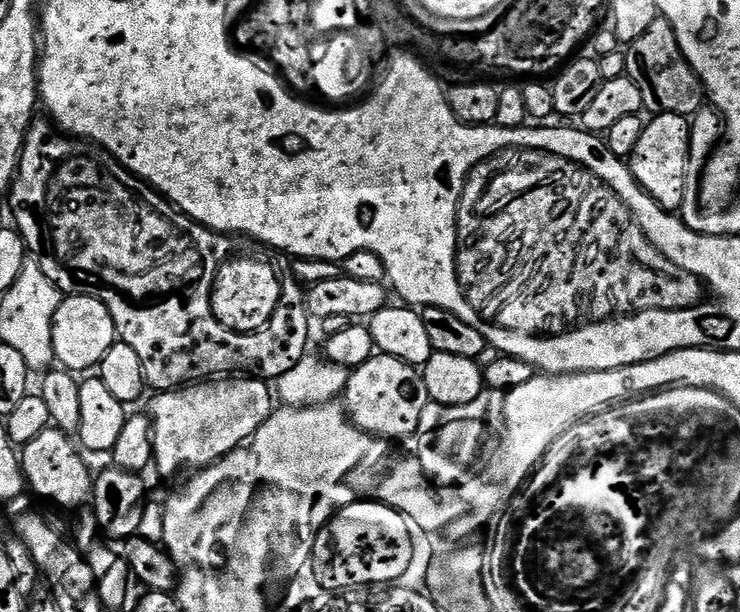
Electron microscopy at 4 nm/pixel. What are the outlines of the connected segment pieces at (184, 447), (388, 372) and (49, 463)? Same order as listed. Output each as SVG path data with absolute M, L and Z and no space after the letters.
M209 378L183 388L173 388L171 392L156 392L153 397L150 411L152 455L155 471L160 471L164 476L172 476L183 468L199 470L216 463L234 449L247 444L274 411L273 389L265 381L255 378Z
M373 354L365 364L351 369L342 393L342 407L354 426L374 436L400 442L407 441L418 430L422 410L426 410L429 403L421 369L383 354Z
M49 426L45 432L38 434L38 438L23 445L22 471L27 487L31 491L33 488L42 499L53 500L64 508L79 509L87 505L92 494L94 476L93 473L88 473L88 464L80 457L79 451L81 452L81 449L77 441L69 433Z

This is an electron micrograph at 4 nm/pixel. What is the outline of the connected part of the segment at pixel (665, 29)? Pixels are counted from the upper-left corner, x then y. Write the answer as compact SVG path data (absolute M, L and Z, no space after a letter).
M657 18L646 34L642 34L642 38L627 45L624 66L626 75L635 82L638 90L642 90L642 102L649 113L665 112L691 118L697 110L705 107L704 87L694 74L690 62L686 62L668 20Z

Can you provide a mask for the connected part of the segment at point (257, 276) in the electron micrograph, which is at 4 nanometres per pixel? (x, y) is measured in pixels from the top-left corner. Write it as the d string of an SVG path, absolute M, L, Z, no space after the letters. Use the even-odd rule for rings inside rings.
M236 258L223 261L216 272L208 307L216 320L236 332L256 332L268 324L281 298L283 283L280 276L266 262Z

